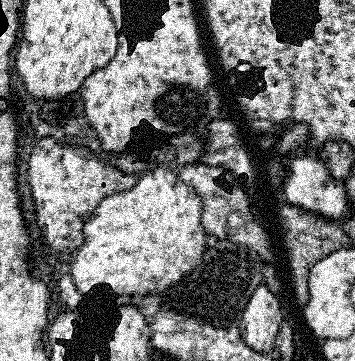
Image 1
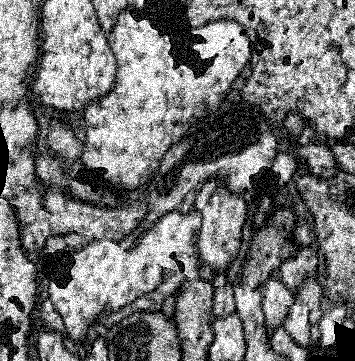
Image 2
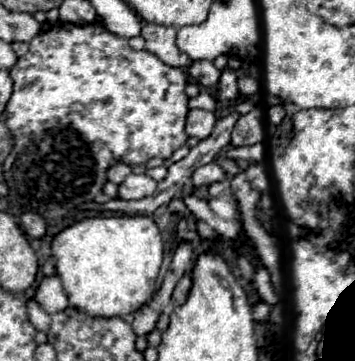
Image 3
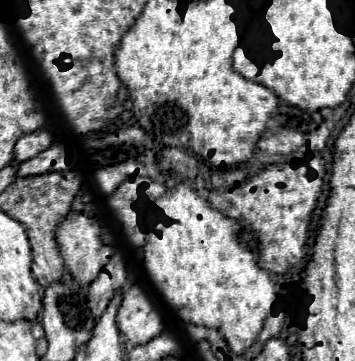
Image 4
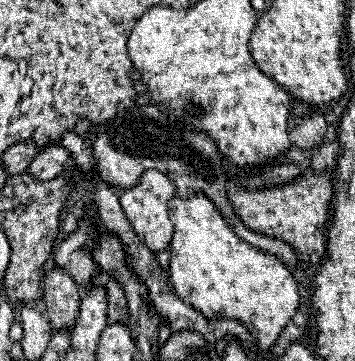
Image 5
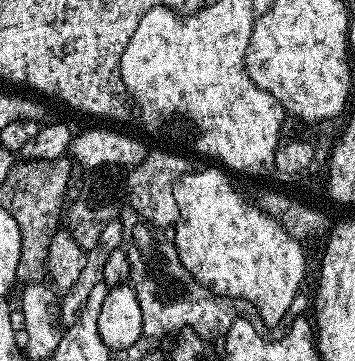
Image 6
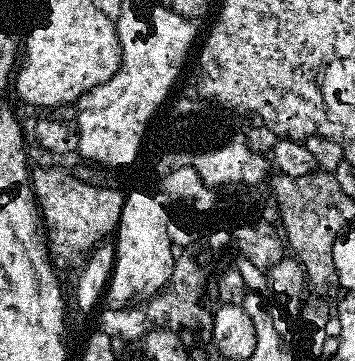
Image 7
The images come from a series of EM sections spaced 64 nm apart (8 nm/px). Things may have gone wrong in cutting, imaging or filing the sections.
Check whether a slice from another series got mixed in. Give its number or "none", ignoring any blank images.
3

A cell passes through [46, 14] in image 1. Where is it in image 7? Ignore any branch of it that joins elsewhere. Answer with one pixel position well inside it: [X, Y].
[71, 49]

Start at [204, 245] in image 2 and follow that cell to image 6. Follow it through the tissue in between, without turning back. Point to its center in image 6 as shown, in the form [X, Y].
[157, 176]

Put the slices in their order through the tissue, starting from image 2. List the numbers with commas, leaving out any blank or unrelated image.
2, 5, 7, 6, 4, 1

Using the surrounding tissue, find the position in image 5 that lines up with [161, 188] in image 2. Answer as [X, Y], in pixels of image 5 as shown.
[213, 175]

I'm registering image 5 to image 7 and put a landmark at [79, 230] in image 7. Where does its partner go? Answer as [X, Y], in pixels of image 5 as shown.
[290, 231]

